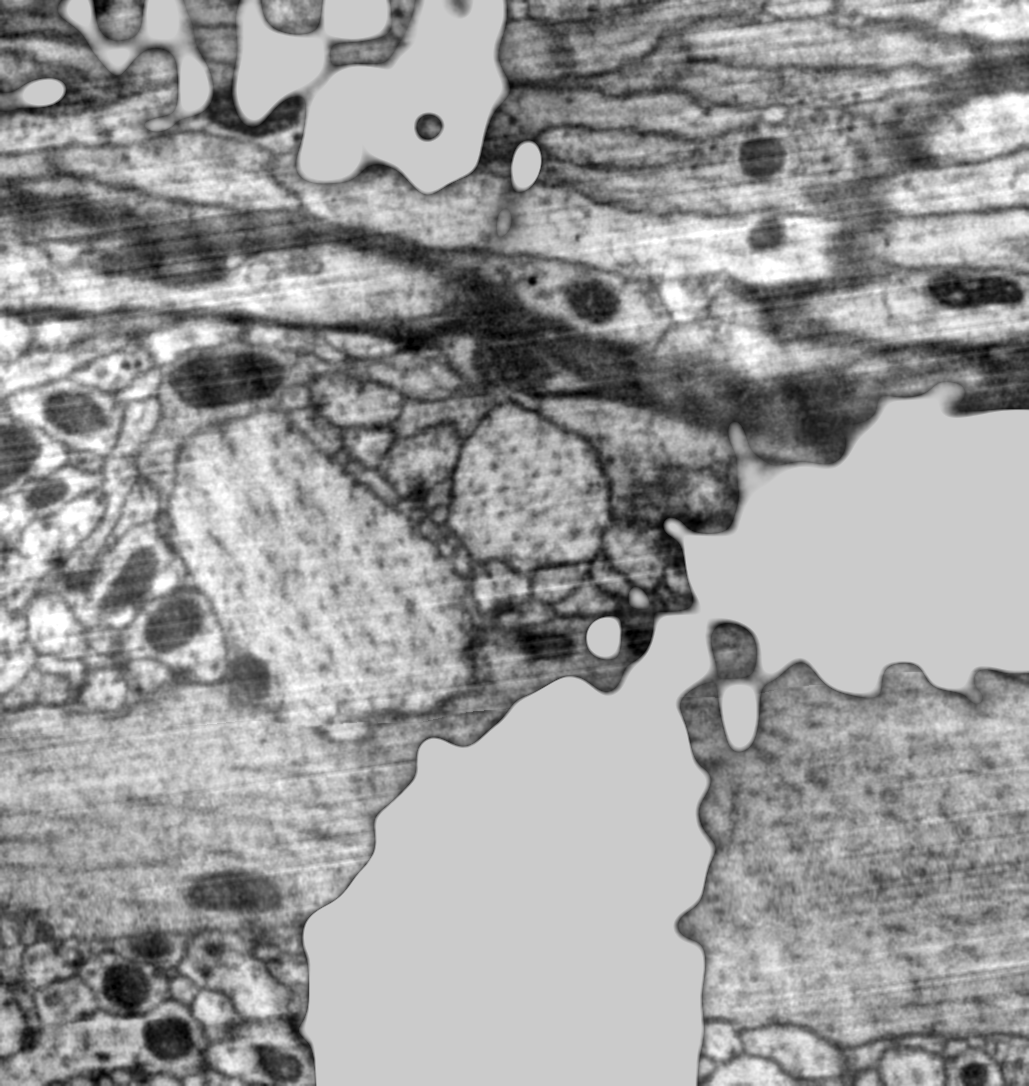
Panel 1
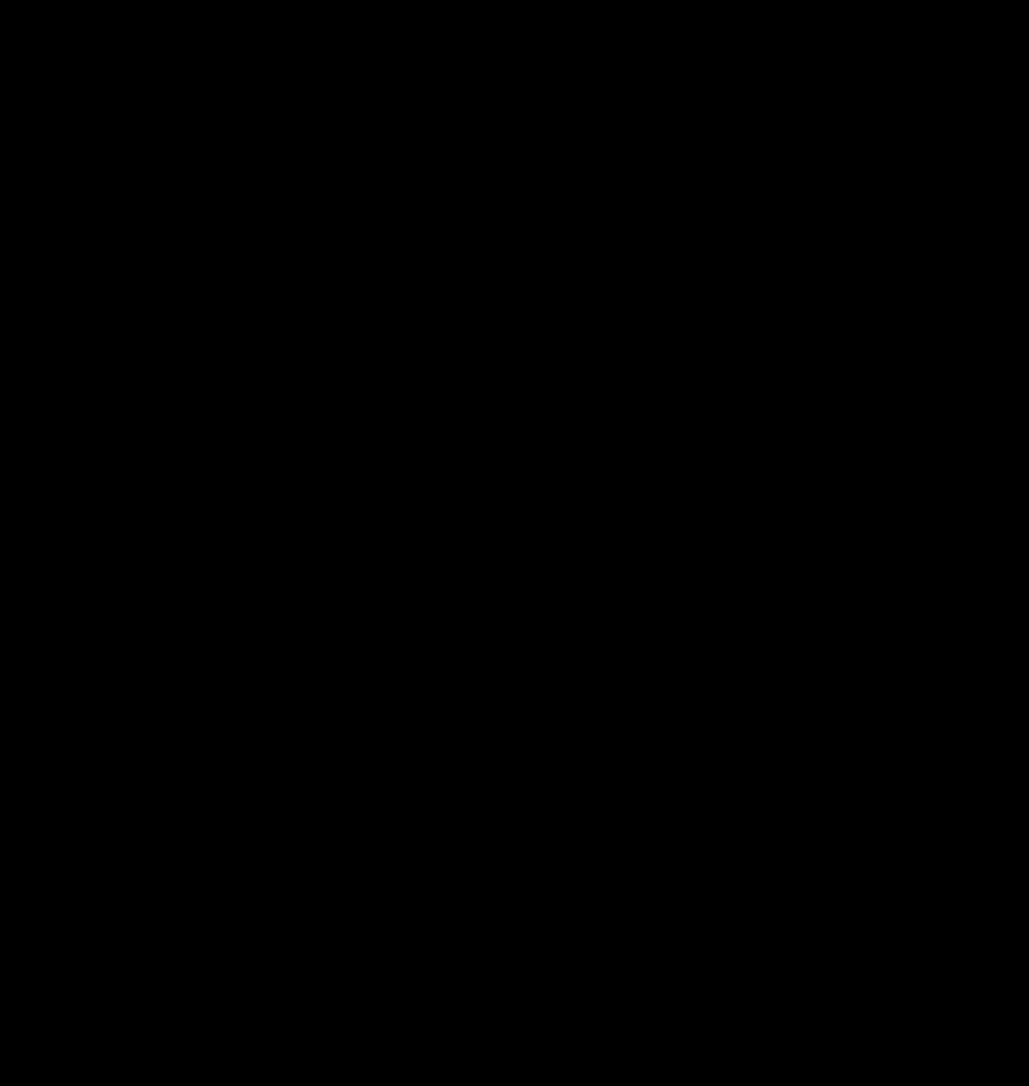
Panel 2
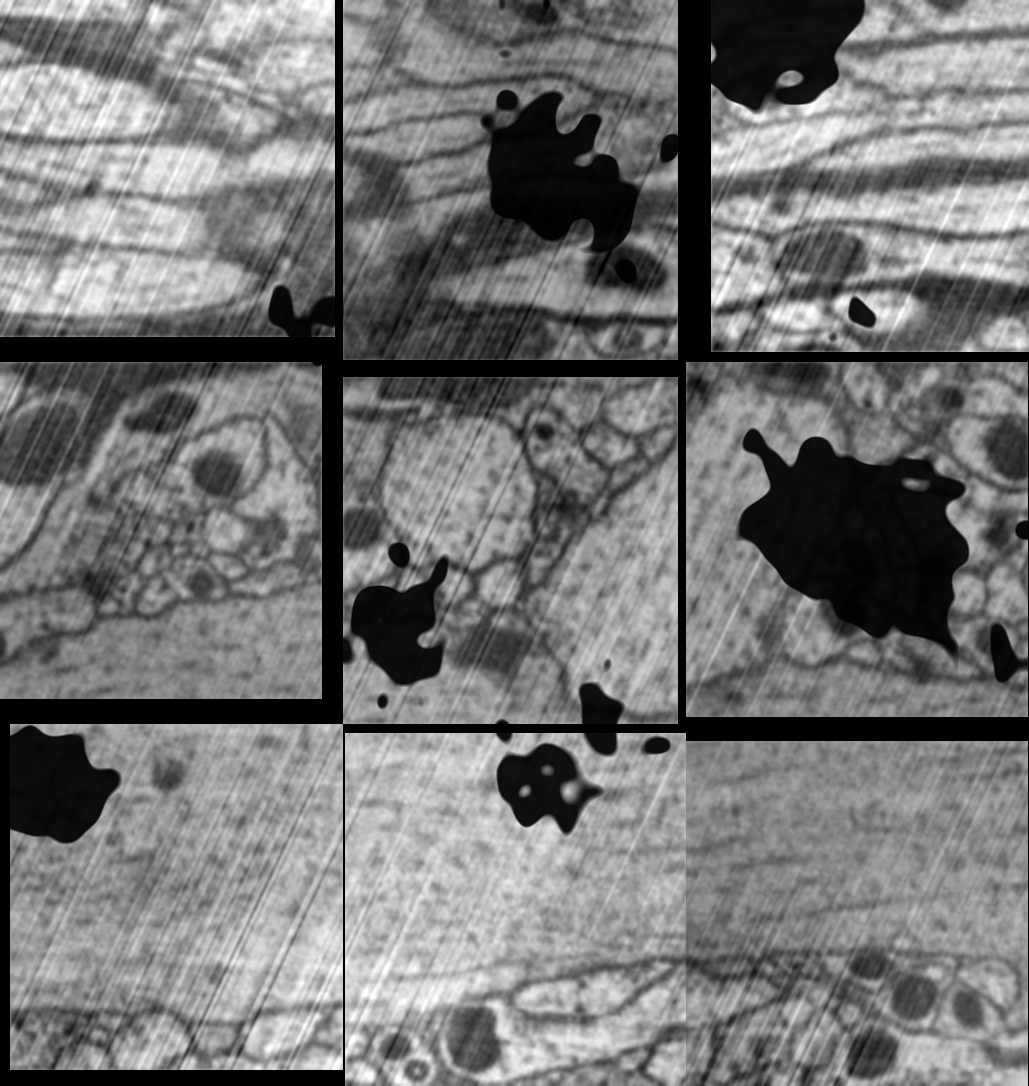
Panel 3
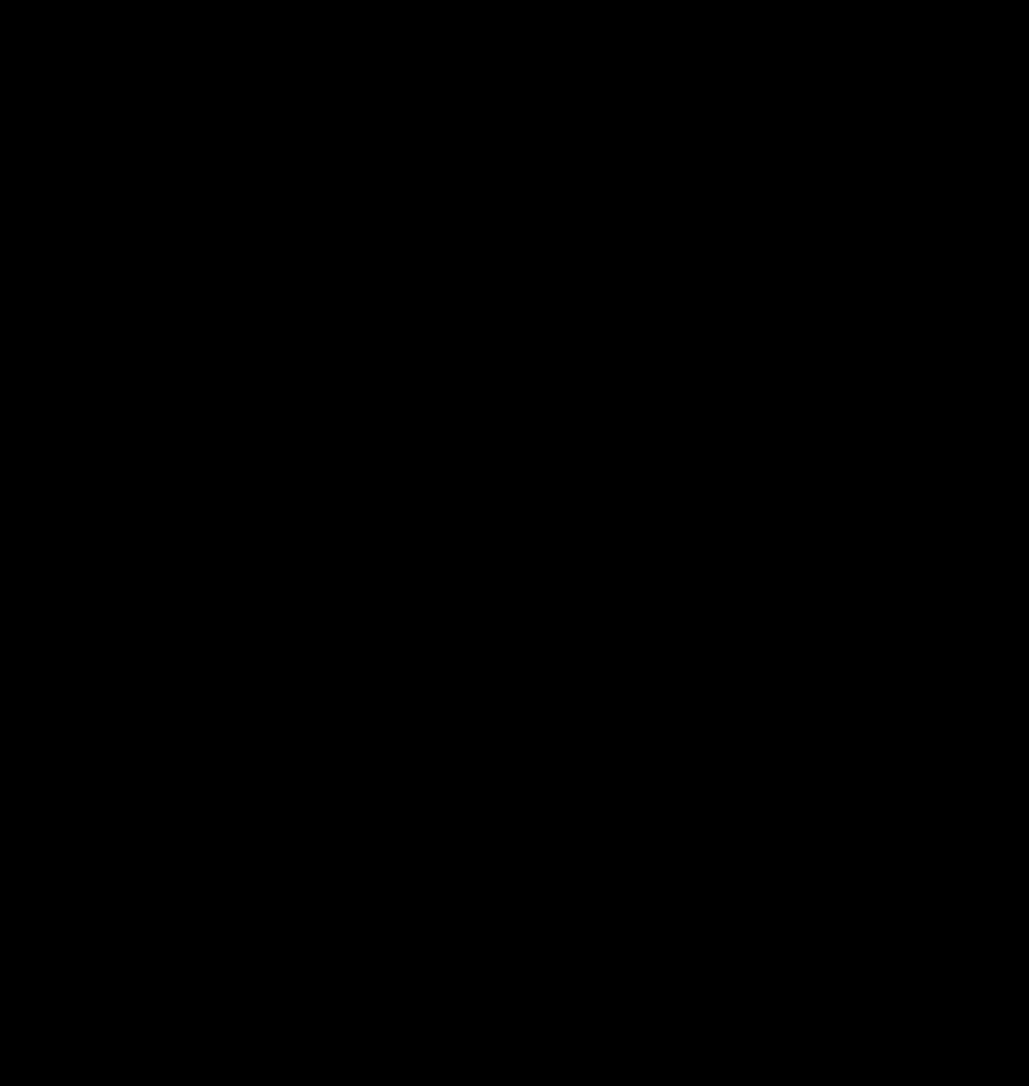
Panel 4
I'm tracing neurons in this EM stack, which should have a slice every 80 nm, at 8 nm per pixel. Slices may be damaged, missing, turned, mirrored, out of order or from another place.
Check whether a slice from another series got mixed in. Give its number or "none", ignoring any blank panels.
none

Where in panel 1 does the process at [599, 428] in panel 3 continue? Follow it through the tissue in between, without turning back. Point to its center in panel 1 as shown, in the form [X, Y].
[368, 446]

